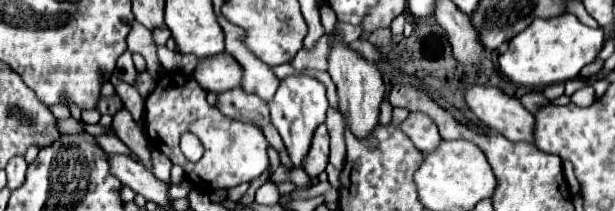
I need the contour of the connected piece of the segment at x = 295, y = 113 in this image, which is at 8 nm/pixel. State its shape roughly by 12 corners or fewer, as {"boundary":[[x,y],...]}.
{"boundary":[[307,74],[279,82],[267,104],[293,166],[303,168],[329,108]]}

